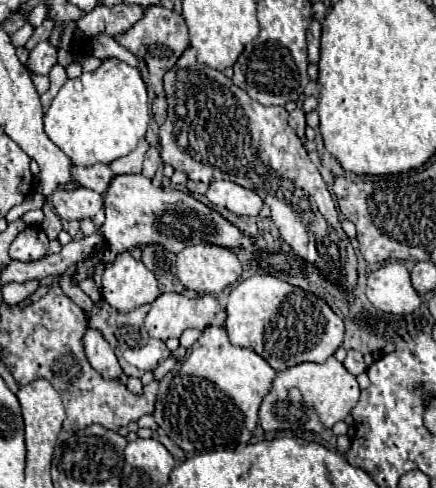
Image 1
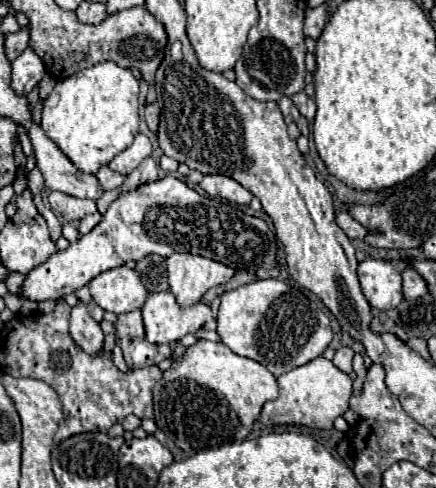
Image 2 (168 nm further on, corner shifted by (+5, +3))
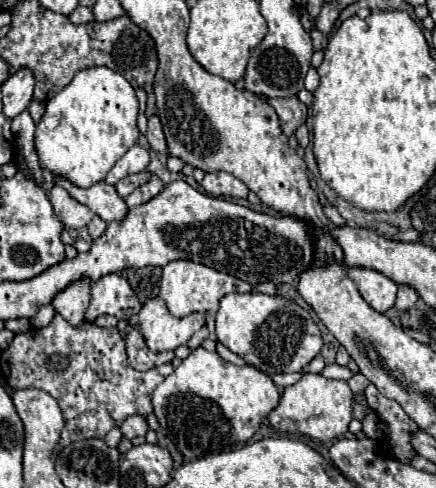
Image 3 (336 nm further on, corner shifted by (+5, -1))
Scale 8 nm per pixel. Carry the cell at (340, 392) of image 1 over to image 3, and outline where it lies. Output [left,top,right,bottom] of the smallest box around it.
[268,372,354,442]

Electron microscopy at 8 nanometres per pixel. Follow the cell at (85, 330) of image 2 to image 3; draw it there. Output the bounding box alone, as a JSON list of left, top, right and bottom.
[52,280,90,326]

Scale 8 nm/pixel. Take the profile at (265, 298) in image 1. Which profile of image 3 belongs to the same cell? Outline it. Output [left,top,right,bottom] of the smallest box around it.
[216,292,324,374]

